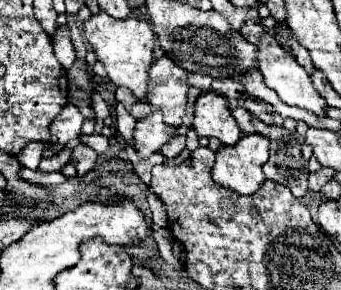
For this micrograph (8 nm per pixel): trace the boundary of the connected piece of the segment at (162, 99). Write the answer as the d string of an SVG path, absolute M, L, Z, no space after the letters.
M168 55L152 63L146 99L150 105L156 105L162 111L168 125L182 125L188 89L186 69L178 67Z

